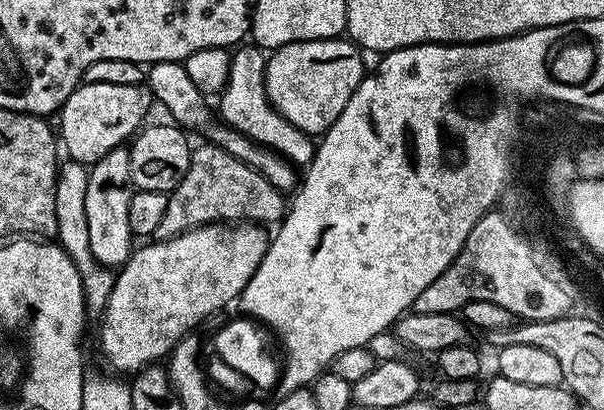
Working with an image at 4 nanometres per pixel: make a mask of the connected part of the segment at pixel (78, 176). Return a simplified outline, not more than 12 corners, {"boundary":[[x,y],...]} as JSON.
{"boundary":[[64,160],[55,178],[57,241],[83,277],[87,312],[102,314],[115,273],[89,251],[87,169]]}

